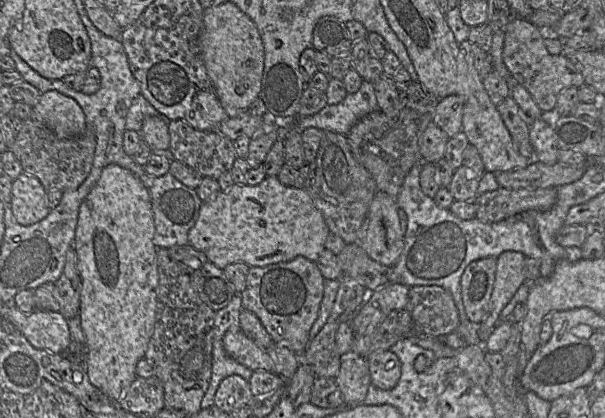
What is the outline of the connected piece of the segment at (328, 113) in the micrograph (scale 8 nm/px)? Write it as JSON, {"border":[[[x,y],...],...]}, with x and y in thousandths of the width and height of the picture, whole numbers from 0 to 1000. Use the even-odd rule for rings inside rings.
{"border":[[[600,191],[595,213],[575,225],[555,251],[540,251],[524,273],[506,280],[488,280],[488,304],[504,311],[514,304],[574,323],[579,309],[602,278],[628,263],[618,201]]]}

